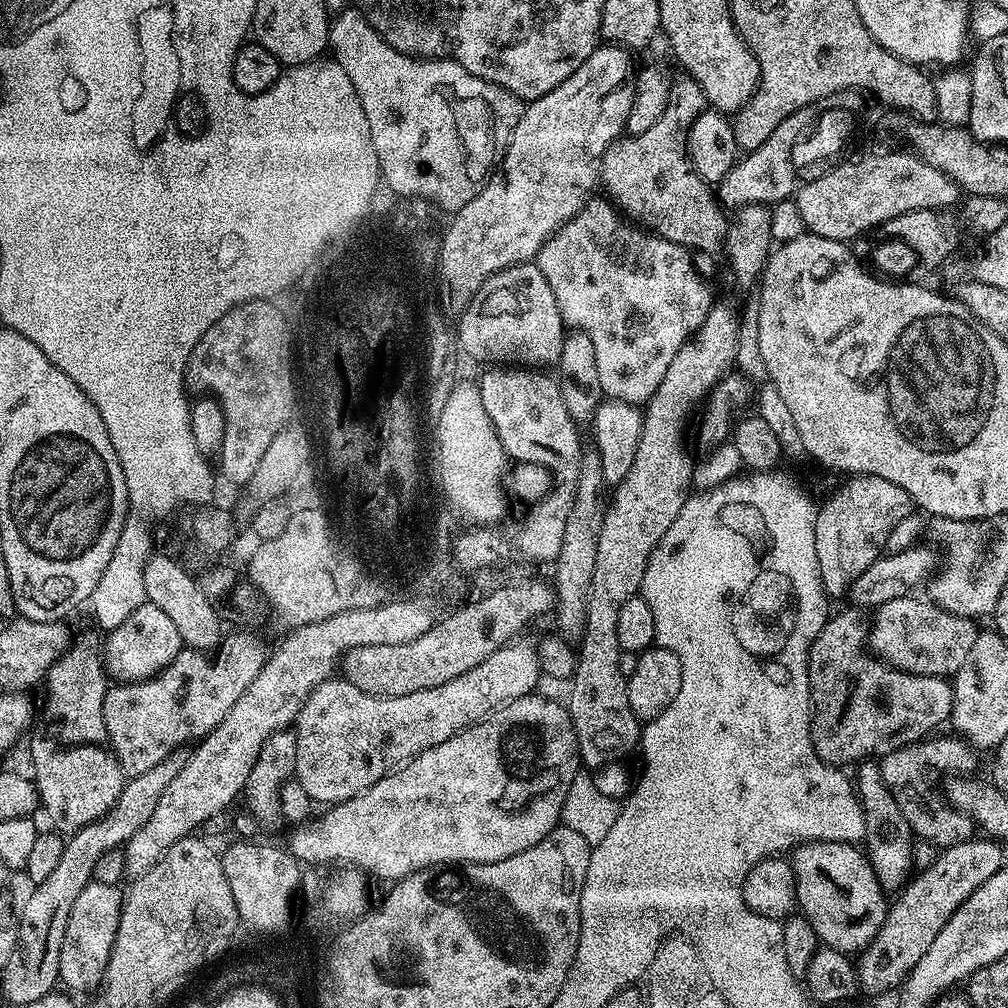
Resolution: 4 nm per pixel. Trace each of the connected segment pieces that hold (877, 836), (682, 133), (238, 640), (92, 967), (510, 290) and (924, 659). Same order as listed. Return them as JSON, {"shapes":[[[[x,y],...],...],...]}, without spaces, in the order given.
{"shapes":[[[[869,758],[859,761],[854,771],[856,771],[854,787],[856,795],[860,797],[860,809],[864,815],[863,843],[868,844],[868,848],[866,847],[868,862],[872,865],[881,889],[885,893],[892,894],[903,888],[910,880],[914,833],[906,822],[902,810],[898,810],[898,802],[894,802],[894,794],[890,794],[886,786],[883,767],[875,759]]],[[[681,78],[677,84],[675,81],[668,89],[668,101],[666,110],[662,110],[662,118],[658,118],[658,122],[654,122],[650,130],[642,130],[642,134],[637,136],[621,135],[604,151],[600,167],[600,184],[608,191],[607,199],[631,223],[697,253],[719,253],[724,236],[728,233],[730,220],[727,215],[724,217],[725,209],[718,203],[710,185],[692,169],[692,160],[688,157],[688,135],[693,122],[705,108],[704,95],[696,83],[687,78]]],[[[232,630],[228,636],[220,640],[218,647],[209,655],[207,651],[197,648],[184,647],[174,658],[172,664],[168,664],[156,676],[149,680],[133,680],[131,682],[116,682],[109,687],[104,703],[103,731],[108,732],[112,739],[111,751],[116,753],[116,761],[124,769],[125,777],[131,778],[138,774],[146,774],[146,770],[154,770],[154,766],[165,763],[171,752],[179,750],[183,744],[195,745],[197,742],[210,735],[230,714],[230,706],[246,694],[246,686],[258,678],[270,655],[269,649],[264,649],[264,644],[248,630]]],[[[93,879],[92,883],[86,886],[86,890],[78,894],[74,906],[70,906],[66,935],[62,938],[62,954],[58,954],[59,983],[65,984],[69,993],[91,993],[101,983],[102,969],[108,963],[114,938],[118,934],[124,898],[125,893],[117,885],[103,884]]],[[[534,262],[515,264],[513,268],[494,274],[480,287],[476,297],[459,316],[459,347],[476,360],[492,360],[488,362],[496,366],[527,366],[533,370],[547,369],[547,364],[559,365],[566,325],[558,310],[554,290],[550,290],[550,282],[546,282],[542,270]]],[[[909,594],[894,598],[875,609],[876,620],[874,616],[870,634],[873,651],[893,668],[901,668],[915,676],[955,677],[976,641],[977,621],[967,616],[950,614],[931,599],[919,600],[918,597]]]]}

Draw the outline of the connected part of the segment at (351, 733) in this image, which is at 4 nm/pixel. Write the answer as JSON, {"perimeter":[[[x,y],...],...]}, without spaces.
{"perimeter":[[[513,642],[506,644],[498,650],[494,650],[494,654],[490,654],[490,658],[486,658],[486,662],[478,662],[478,666],[474,666],[474,670],[466,670],[466,674],[462,674],[450,682],[442,682],[442,686],[434,686],[430,690],[418,690],[414,694],[371,696],[362,690],[358,690],[358,686],[354,686],[351,682],[343,678],[333,678],[322,682],[310,694],[310,698],[302,706],[302,710],[296,715],[294,721],[294,731],[296,733],[296,741],[298,742],[298,762],[296,763],[296,771],[294,773],[295,779],[302,782],[306,794],[310,794],[310,798],[317,805],[324,804],[320,806],[331,806],[333,804],[341,804],[350,798],[354,798],[358,793],[364,792],[370,786],[374,786],[374,782],[378,782],[383,776],[399,768],[401,764],[406,764],[418,754],[422,754],[426,750],[430,750],[434,746],[446,742],[446,738],[458,734],[463,728],[469,728],[471,724],[476,724],[479,720],[485,720],[486,717],[492,715],[492,713],[500,708],[505,708],[510,702],[514,702],[518,698],[533,695],[537,691],[536,683],[542,680],[540,654],[535,643],[533,645],[520,643]]]}

